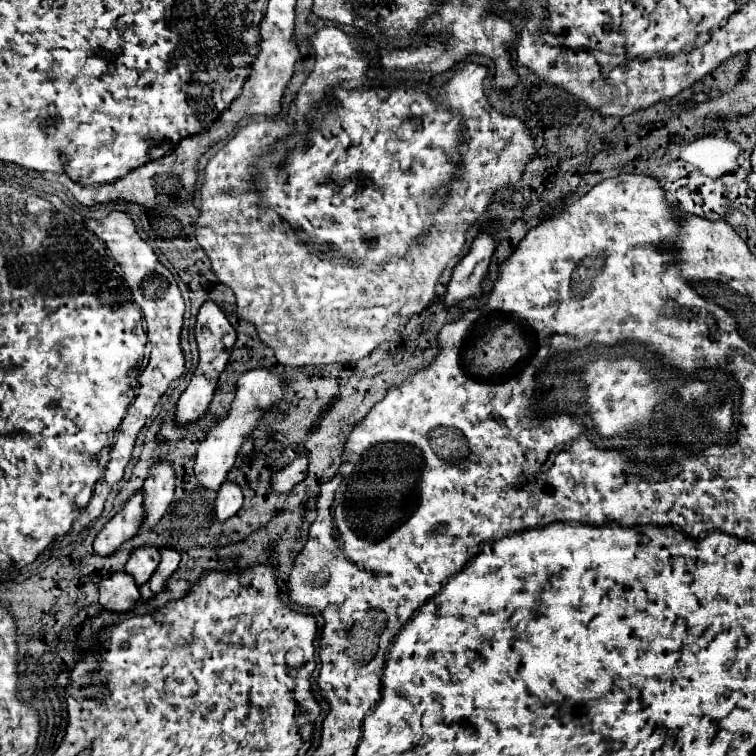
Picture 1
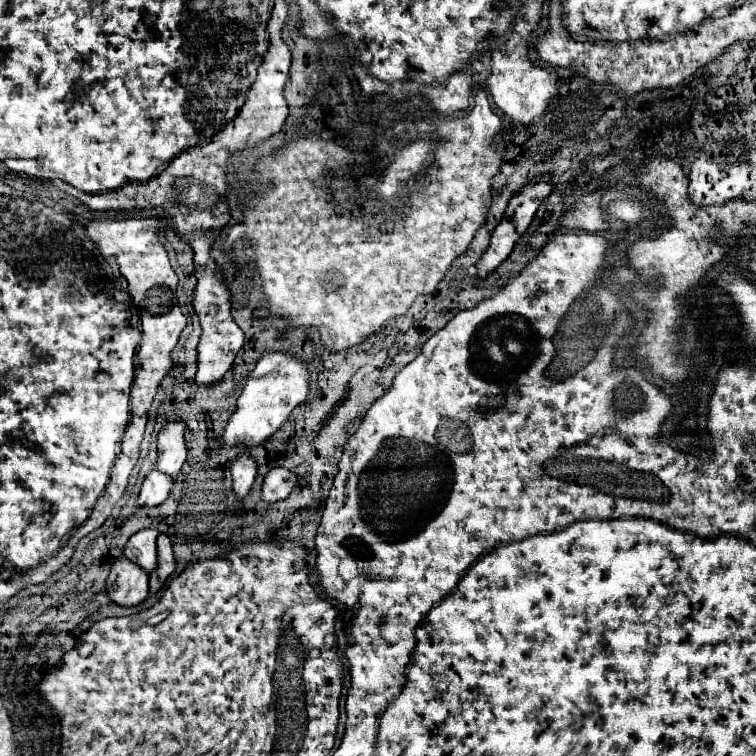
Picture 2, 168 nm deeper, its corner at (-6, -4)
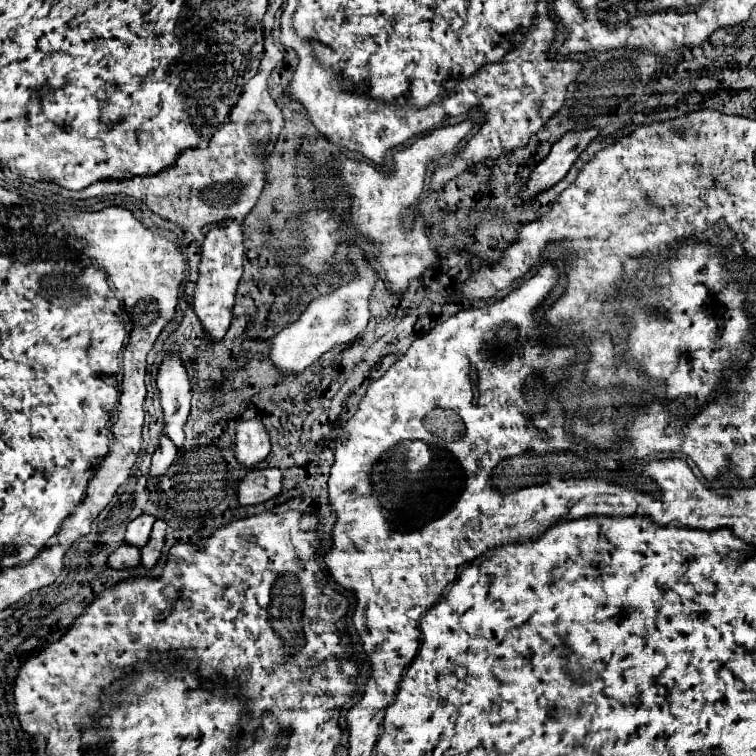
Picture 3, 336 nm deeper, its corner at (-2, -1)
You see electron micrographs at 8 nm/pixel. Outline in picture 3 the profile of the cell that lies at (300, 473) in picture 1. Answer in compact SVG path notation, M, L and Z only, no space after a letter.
M254 469L238 485L238 501L242 505L256 505L276 497L282 489L280 469Z

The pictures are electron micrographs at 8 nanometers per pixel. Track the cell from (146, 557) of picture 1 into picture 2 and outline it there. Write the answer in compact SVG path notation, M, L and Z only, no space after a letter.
M154 528L140 530L130 536L124 548L124 556L138 566L142 566L146 572L152 572L156 568L156 536L160 532Z

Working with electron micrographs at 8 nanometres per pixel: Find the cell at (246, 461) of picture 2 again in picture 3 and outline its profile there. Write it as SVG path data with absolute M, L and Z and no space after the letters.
M252 419L236 427L234 455L240 465L254 467L260 461L264 461L268 453L270 453L270 441L268 441L268 433L262 421Z

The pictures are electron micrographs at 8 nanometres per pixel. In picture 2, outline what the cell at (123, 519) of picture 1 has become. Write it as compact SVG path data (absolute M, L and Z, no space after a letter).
M152 468L140 490L140 498L138 498L140 508L154 508L154 506L162 504L168 498L172 486L174 486L174 482L170 482L170 478L166 478L166 474Z

